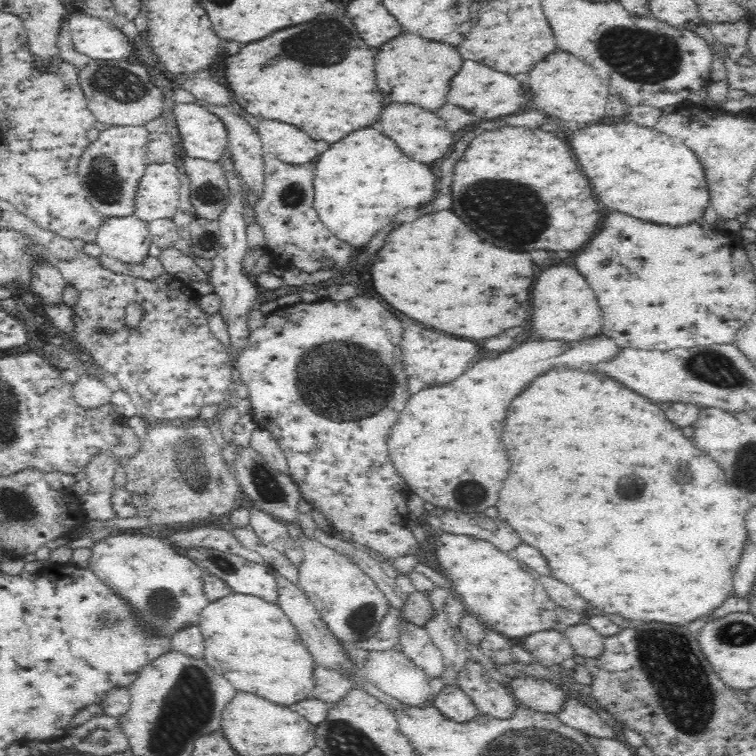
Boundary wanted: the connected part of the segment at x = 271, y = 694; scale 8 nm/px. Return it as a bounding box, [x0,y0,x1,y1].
[198,592,314,707]

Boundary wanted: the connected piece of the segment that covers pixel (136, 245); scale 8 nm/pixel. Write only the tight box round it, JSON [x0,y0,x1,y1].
[91,214,152,264]

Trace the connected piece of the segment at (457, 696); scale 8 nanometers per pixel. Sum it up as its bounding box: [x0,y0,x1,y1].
[431,686,478,722]

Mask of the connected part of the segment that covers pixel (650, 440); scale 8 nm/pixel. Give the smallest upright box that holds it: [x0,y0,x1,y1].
[492,370,753,626]

